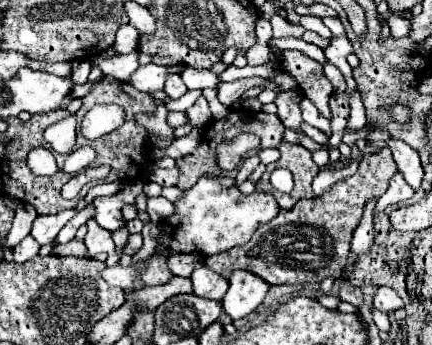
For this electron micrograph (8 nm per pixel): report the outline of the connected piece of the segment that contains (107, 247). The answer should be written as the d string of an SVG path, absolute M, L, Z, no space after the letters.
M89 219L87 227L89 227L89 231L87 231L83 241L85 241L87 249L89 249L89 257L95 257L97 253L107 253L109 255L107 265L111 265L111 261L115 259L115 243L111 239L111 233L97 227L95 219Z

